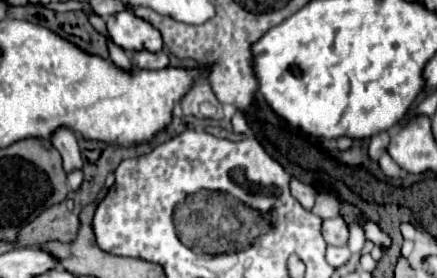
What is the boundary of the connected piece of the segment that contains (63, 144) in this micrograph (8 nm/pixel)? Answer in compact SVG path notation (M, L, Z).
M58 129L58 131L52 135L52 145L60 151L66 173L82 171L82 169L84 169L84 159L82 159L82 155L80 155L76 135L74 135L70 129Z

